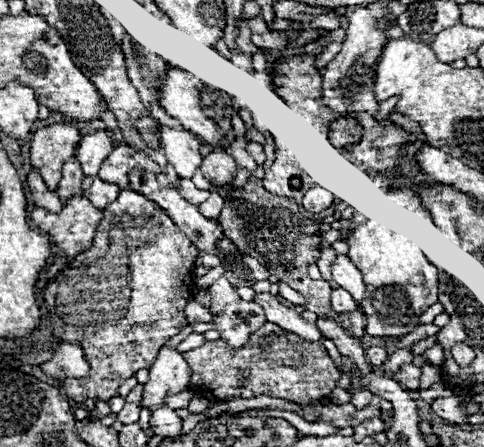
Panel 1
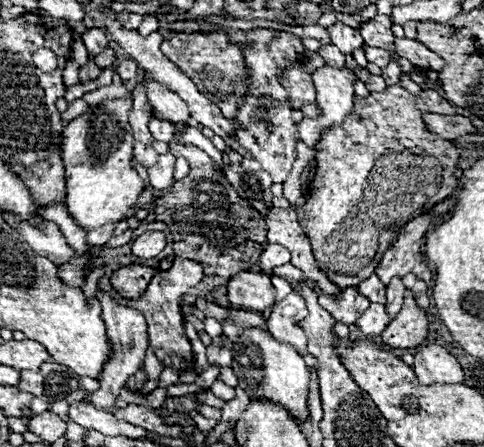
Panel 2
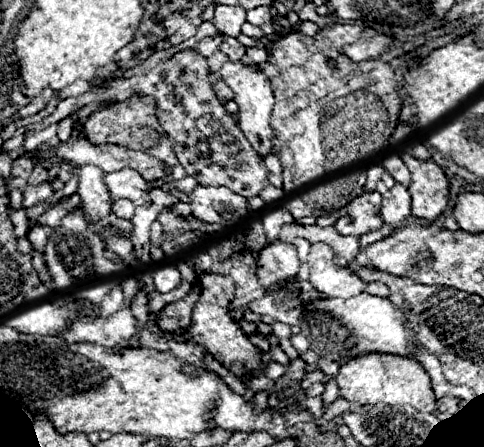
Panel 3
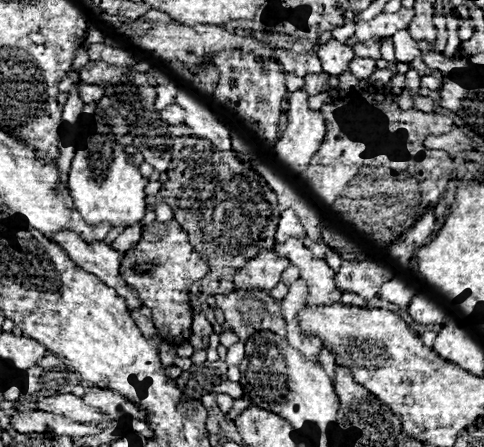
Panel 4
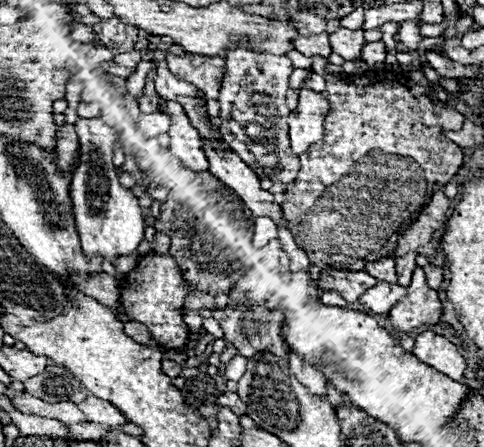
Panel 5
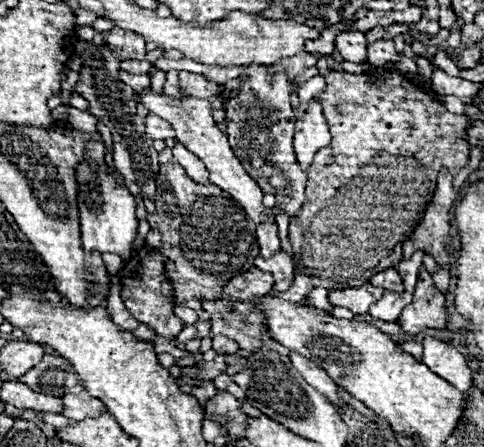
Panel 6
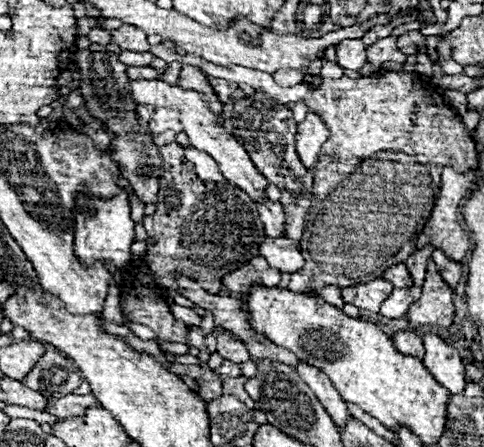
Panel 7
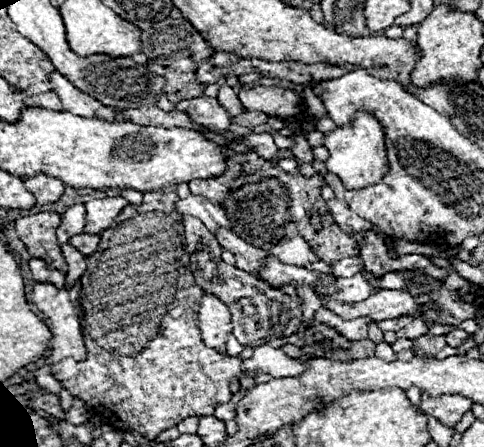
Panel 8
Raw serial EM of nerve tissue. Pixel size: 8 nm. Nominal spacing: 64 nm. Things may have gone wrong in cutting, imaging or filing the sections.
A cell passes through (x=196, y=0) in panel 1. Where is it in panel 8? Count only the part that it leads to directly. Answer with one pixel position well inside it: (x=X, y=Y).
(x=92, y=28)

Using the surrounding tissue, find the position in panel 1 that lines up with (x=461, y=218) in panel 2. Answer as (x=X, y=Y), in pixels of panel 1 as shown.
(x=20, y=274)

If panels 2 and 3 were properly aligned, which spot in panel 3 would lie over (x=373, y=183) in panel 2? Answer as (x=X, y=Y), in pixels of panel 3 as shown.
(x=331, y=147)

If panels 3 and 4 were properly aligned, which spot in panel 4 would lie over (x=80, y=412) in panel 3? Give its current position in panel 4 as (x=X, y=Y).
(x=9, y=297)

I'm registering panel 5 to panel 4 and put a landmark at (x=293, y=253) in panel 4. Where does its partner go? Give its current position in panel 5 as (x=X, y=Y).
(x=269, y=259)

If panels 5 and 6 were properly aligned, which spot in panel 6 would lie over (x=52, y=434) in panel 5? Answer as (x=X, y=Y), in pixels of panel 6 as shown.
(x=43, y=430)

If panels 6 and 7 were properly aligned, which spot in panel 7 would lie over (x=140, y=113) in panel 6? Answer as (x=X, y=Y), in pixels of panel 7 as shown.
(x=143, y=109)

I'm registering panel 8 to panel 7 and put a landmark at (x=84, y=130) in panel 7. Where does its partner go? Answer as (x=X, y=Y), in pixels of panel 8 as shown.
(x=421, y=243)

